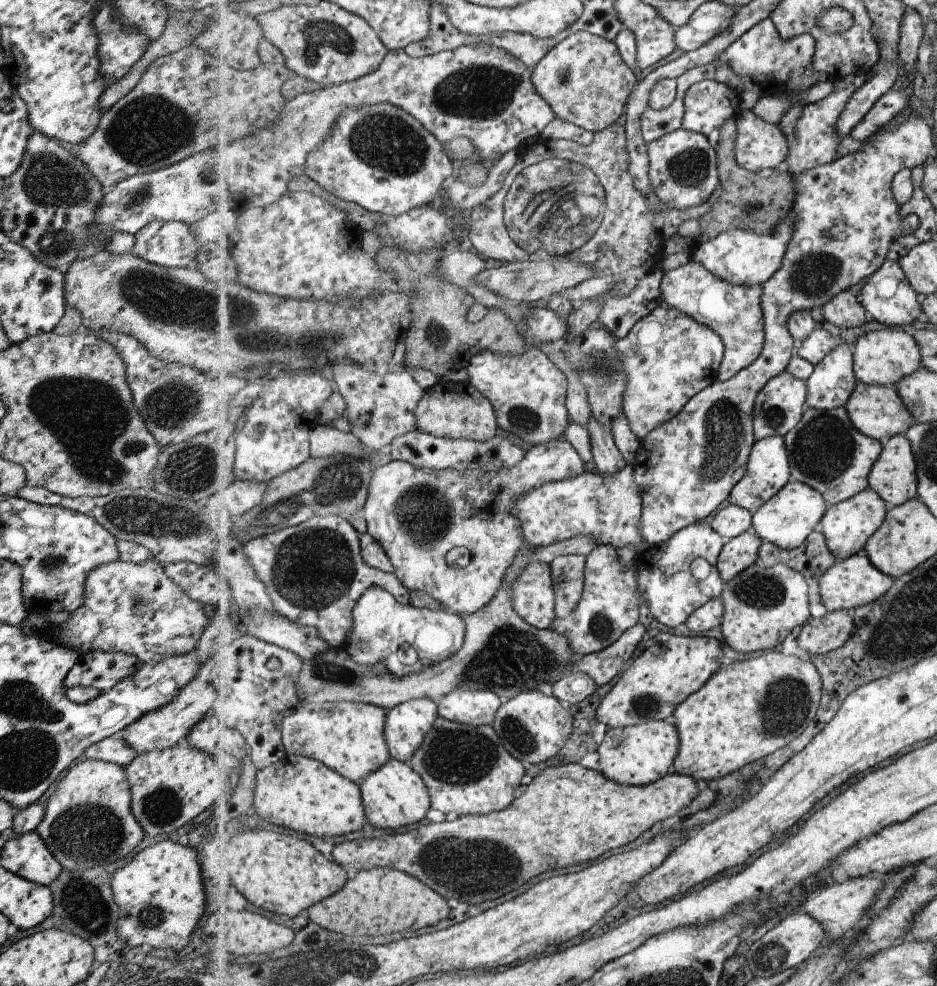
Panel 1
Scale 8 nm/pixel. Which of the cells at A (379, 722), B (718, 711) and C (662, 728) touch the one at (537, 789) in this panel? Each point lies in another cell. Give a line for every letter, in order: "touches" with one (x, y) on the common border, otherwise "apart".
A: apart
B: touches (687, 774)
C: touches (628, 784)

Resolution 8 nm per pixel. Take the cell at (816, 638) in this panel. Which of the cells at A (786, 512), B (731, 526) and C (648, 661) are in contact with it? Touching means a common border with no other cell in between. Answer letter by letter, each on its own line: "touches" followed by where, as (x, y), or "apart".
A: apart
B: apart
C: apart

